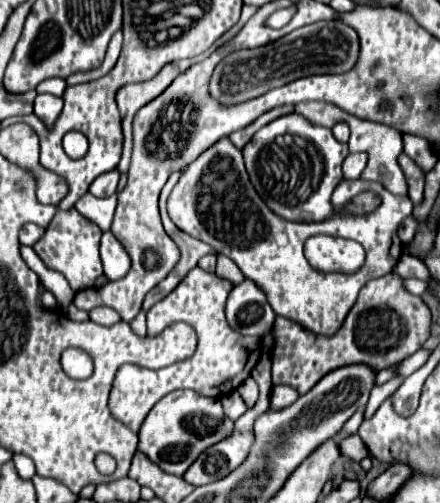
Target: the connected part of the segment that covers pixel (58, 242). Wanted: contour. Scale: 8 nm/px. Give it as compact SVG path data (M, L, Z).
M76 208L58 210L46 228L46 234L32 248L46 264L46 268L60 272L68 280L70 288L74 292L80 292L80 290L92 288L92 282L96 280L96 276L102 274L102 260L98 252L100 236L102 236L102 230L92 220L82 216Z

